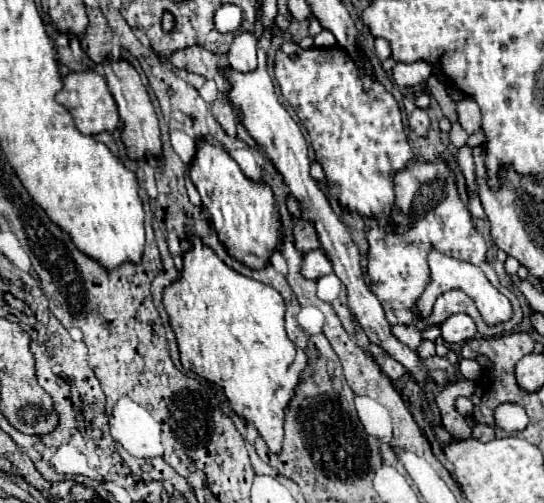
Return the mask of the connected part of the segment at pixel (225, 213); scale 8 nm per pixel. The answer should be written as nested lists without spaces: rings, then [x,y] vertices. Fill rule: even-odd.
[[[197,140],[197,152],[189,166],[189,180],[199,190],[201,202],[207,208],[217,236],[227,248],[229,256],[255,270],[265,268],[281,238],[277,204],[271,188],[265,182],[253,182],[245,178],[227,150],[207,140]]]

